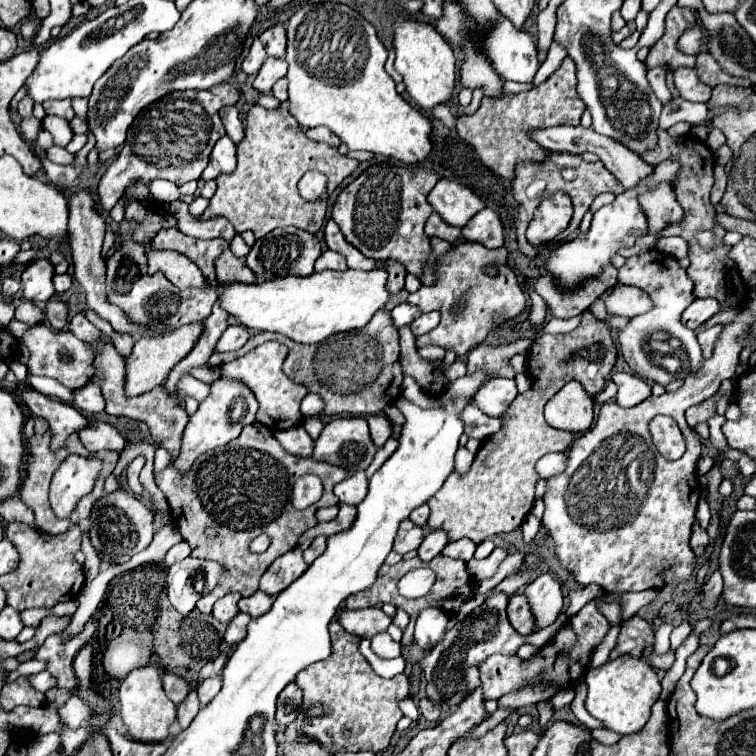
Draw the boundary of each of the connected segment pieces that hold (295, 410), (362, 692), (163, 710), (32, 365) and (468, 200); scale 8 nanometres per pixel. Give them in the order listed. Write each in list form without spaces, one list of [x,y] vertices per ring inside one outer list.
[[[267,341],[259,347],[255,347],[253,351],[249,351],[247,355],[227,363],[221,367],[221,375],[225,379],[239,379],[241,383],[245,383],[251,393],[257,397],[259,401],[259,411],[255,421],[269,427],[271,431],[281,431],[281,429],[289,429],[295,427],[303,421],[303,415],[299,411],[299,403],[301,399],[307,395],[307,387],[293,383],[285,373],[283,373],[283,361],[287,355],[287,347],[277,343],[277,341]]]
[[[337,621],[329,625],[333,653],[329,659],[303,669],[295,683],[303,689],[303,709],[297,717],[297,731],[319,739],[335,751],[373,751],[387,749],[397,721],[403,717],[399,703],[409,699],[407,675],[393,679],[379,677],[359,651],[359,637],[347,633]]]
[[[153,665],[133,669],[119,687],[121,719],[129,727],[129,733],[137,741],[165,741],[169,727],[175,721],[175,705],[167,699],[159,671]]]
[[[39,323],[35,327],[29,327],[23,335],[23,343],[29,349],[29,371],[35,375],[45,375],[61,381],[69,389],[85,387],[93,377],[93,355],[87,349],[85,341],[77,339],[71,331],[55,331],[49,327],[49,323]]]
[[[439,179],[427,195],[427,201],[431,201],[443,221],[455,227],[463,227],[479,209],[485,207],[485,201],[479,199],[469,187],[451,179]]]

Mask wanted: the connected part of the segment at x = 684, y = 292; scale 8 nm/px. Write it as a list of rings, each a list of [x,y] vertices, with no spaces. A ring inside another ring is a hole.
[[[649,251],[649,253],[643,253],[643,255],[637,255],[637,257],[629,257],[627,263],[619,269],[619,281],[625,283],[625,285],[635,285],[635,287],[641,287],[643,291],[647,291],[653,299],[653,309],[649,313],[643,313],[643,315],[637,315],[629,321],[629,325],[619,333],[619,345],[621,345],[621,351],[623,351],[623,357],[625,361],[629,363],[629,367],[641,377],[641,379],[647,379],[647,381],[653,381],[653,383],[659,383],[663,387],[667,387],[671,381],[675,379],[685,379],[687,375],[695,375],[701,367],[703,367],[703,353],[701,353],[701,347],[697,343],[697,337],[695,337],[695,331],[687,329],[683,323],[681,323],[681,313],[689,307],[689,303],[693,301],[693,281],[687,277],[685,269],[677,263],[675,257],[669,257],[661,251]],[[657,331],[665,331],[669,333],[669,337],[675,337],[681,341],[681,347],[685,349],[687,353],[687,361],[689,361],[689,367],[683,369],[683,371],[677,371],[677,373],[669,373],[667,369],[655,365],[651,361],[651,355],[647,353],[647,337],[651,337],[653,333]]]

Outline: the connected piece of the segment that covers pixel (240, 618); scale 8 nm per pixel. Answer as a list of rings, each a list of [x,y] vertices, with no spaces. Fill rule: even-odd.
[[[239,613],[227,627],[227,633],[225,633],[225,641],[229,645],[239,645],[243,639],[245,639],[245,633],[247,633],[247,625],[249,625],[251,617],[247,613]]]

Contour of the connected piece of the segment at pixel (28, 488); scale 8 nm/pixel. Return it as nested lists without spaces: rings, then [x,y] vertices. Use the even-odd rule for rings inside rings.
[[[48,429],[47,433],[45,433],[43,437],[37,437],[37,435],[29,437],[29,451],[31,451],[31,455],[29,455],[29,461],[27,461],[27,477],[23,479],[23,485],[21,485],[19,497],[23,499],[23,503],[27,503],[27,505],[35,511],[37,525],[39,525],[43,531],[47,531],[47,533],[51,533],[51,535],[61,535],[63,531],[67,531],[67,527],[71,527],[71,525],[79,525],[83,519],[87,519],[87,517],[89,517],[93,503],[103,495],[103,483],[105,483],[105,479],[111,475],[111,471],[115,469],[115,465],[117,465],[117,461],[119,461],[119,453],[117,453],[117,451],[99,451],[96,454],[97,458],[105,461],[105,469],[101,471],[101,475],[99,475],[99,479],[97,479],[97,483],[95,483],[95,487],[97,487],[97,489],[93,489],[93,493],[91,493],[91,495],[87,495],[87,497],[83,497],[83,499],[79,501],[77,509],[73,511],[73,515],[71,515],[69,519],[57,519],[57,517],[55,517],[55,513],[51,511],[51,505],[49,505],[49,483],[51,483],[51,477],[53,477],[53,473],[57,471],[59,463],[61,463],[67,455],[71,455],[71,453],[87,455],[87,449],[79,443],[77,433],[73,433],[71,434],[71,437],[67,439],[67,443],[65,443],[65,447],[63,447],[63,449],[59,449],[59,451],[51,451],[51,437],[50,429]]]

